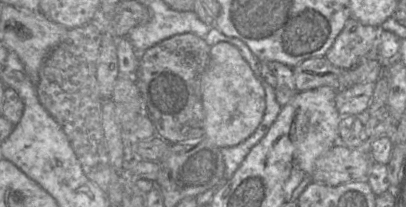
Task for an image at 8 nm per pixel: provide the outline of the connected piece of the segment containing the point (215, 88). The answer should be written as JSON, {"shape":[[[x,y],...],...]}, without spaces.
{"shape":[[[218,42],[209,49],[209,61],[201,77],[204,136],[217,148],[232,147],[246,140],[258,127],[265,110],[265,92],[239,50]]]}

